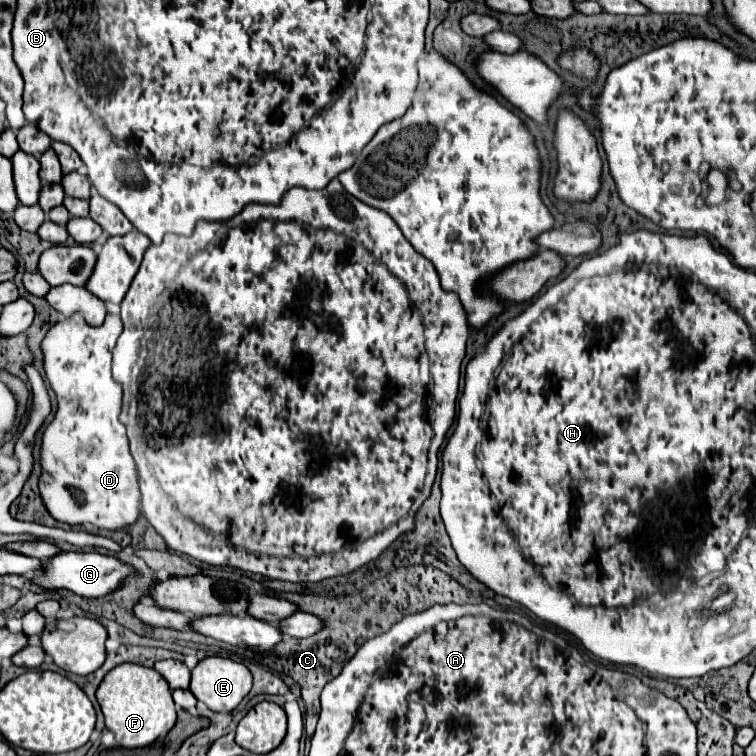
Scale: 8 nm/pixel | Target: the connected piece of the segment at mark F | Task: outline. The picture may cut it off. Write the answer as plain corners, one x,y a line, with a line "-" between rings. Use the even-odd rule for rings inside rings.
120,664
112,668
96,690
96,700
104,714
106,728
116,736
122,748
150,746
162,732
176,722
172,690
168,682
154,670
138,664

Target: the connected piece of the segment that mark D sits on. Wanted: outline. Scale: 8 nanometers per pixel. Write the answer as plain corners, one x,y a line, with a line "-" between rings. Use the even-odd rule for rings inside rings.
76,312
70,318
52,324
40,344
42,354
44,354
44,372
50,382
50,388
56,394
58,410
42,434
42,448
40,448
42,472
38,478
38,490
40,490
40,498
46,510
58,522
66,522
72,526
90,524
90,526
106,528
106,530
122,530
122,528
134,526
138,518
142,516
140,512
142,494
138,488
138,470
128,448
126,426
118,420
120,410
122,410
122,386
102,386
102,390
96,388
100,386
100,370
110,370
112,350
116,346
120,332
122,332
122,320
120,316
112,312
106,314
100,326
90,326
84,320
84,316
-
98,394
102,396
102,402
96,400
-
64,462
68,464
66,464
66,470
62,472

